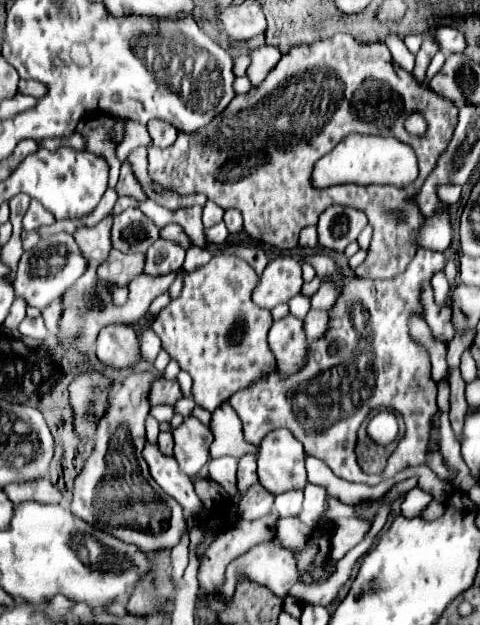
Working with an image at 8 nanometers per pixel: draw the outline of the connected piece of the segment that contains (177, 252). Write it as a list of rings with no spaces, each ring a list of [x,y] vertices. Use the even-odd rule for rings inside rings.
[[[156,240],[152,248],[146,252],[146,264],[144,274],[148,276],[164,276],[178,272],[184,264],[184,250],[176,244],[170,244],[166,240]]]

